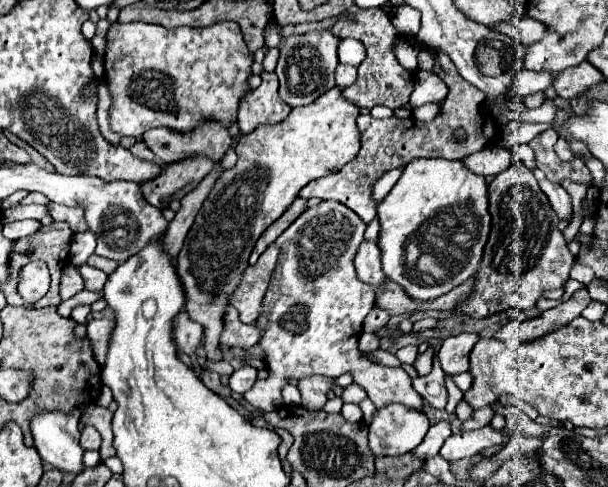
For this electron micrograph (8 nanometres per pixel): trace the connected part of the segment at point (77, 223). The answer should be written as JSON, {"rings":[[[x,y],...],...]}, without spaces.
{"rings":[[[47,204],[49,216],[55,221],[67,222],[73,232],[85,232],[87,222],[85,222],[85,212],[77,207],[68,207],[59,204]]]}

